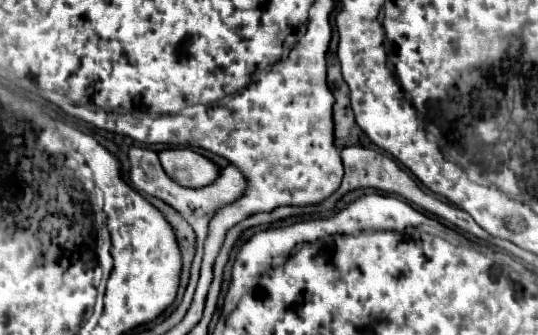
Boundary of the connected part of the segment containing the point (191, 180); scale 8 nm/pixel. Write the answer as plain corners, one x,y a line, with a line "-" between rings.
188,147
164,149
158,155
168,177
172,177
182,187
198,189
218,177
218,167
210,159
202,157
200,153

